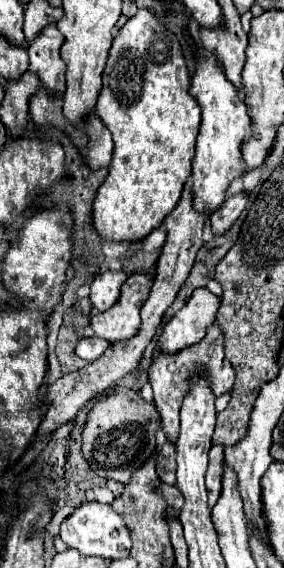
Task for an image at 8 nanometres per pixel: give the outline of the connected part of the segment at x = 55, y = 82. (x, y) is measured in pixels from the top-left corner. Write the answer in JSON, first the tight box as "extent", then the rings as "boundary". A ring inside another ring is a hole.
{"extent":[29,26,65,96],"boundary":[[[47,26],[41,36],[37,36],[29,48],[29,70],[41,80],[51,96],[63,96],[65,92],[65,62],[59,56],[63,44],[63,34],[55,26]]]}

